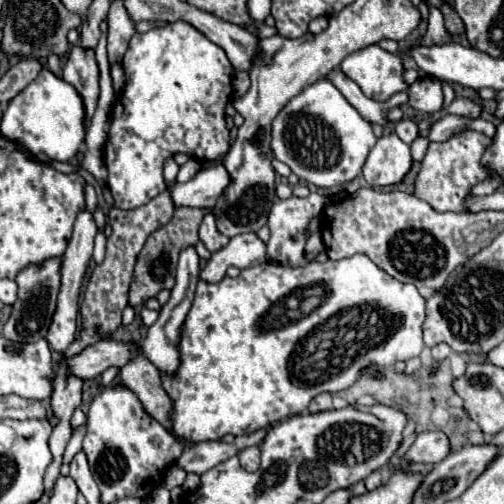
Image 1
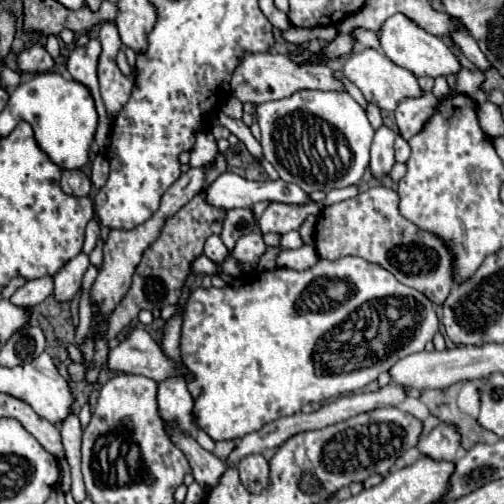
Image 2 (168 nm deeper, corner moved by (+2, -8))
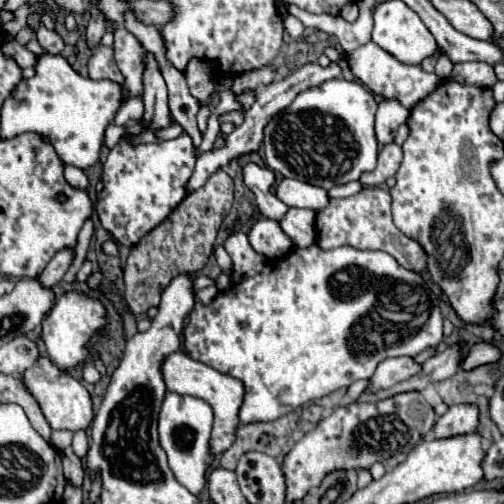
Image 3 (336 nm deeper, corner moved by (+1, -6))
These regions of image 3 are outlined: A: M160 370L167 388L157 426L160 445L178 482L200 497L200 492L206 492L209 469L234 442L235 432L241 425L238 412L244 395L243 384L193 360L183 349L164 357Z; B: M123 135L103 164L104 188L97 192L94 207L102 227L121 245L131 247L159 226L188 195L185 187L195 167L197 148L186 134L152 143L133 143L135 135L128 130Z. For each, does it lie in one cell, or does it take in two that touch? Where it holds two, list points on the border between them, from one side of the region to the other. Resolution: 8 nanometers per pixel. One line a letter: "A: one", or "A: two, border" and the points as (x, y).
A: two, border (167, 391), (194, 395), (209, 405), (212, 410), (212, 424), (208, 451), (216, 458)
B: one

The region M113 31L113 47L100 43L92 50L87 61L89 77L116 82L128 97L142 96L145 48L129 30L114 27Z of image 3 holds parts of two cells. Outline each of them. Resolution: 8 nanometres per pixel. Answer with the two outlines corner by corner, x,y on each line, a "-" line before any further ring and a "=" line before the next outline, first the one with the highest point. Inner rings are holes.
114,27
114,58
125,79
124,92
128,97
143,95
143,56
142,43
125,28
=
100,43
92,51
93,53
87,61
89,77
94,81
116,82
124,88
125,79
116,65
113,47

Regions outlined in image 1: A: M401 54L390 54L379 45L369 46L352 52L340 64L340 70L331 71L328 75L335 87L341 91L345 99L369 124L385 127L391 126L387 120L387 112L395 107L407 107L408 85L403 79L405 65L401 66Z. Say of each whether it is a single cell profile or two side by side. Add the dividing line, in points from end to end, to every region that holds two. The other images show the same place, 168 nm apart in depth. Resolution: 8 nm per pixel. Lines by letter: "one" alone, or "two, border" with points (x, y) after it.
A: two, border (339, 70), (368, 97), (373, 99), (385, 100), (397, 91), (405, 91)

